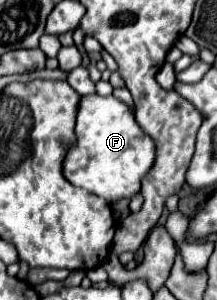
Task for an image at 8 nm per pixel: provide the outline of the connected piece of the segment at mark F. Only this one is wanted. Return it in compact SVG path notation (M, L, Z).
M113 95L81 97L75 135L77 145L67 151L63 161L63 173L75 187L87 189L109 203L139 195L141 181L155 163L157 147L153 139L137 125L135 113L129 105L121 103Z

